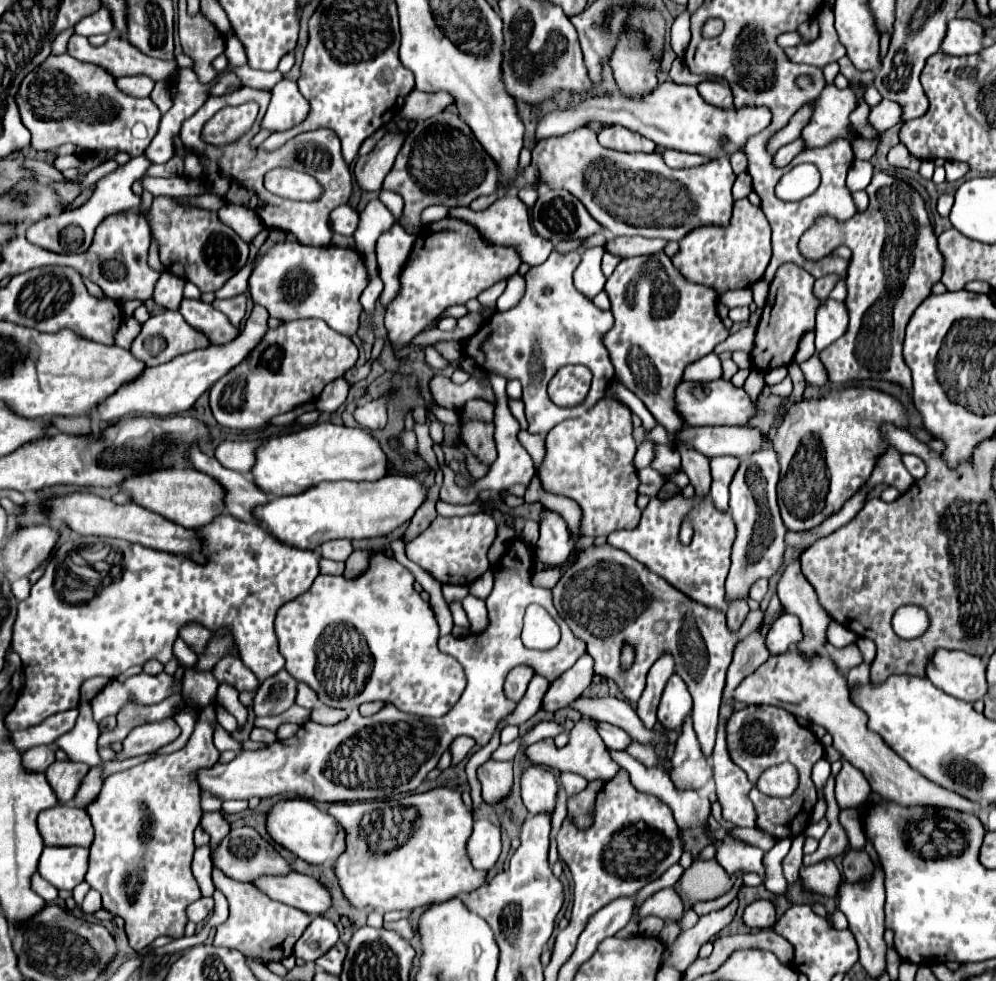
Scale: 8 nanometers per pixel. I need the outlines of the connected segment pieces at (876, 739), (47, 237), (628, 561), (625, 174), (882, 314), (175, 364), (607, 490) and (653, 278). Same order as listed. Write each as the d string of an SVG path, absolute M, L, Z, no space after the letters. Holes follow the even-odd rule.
M799 651L771 655L753 675L741 681L741 685L735 689L735 699L751 705L767 703L767 705L783 707L785 711L799 715L809 723L825 727L827 733L831 733L831 737L835 739L833 747L843 755L843 759L847 759L851 765L861 769L865 779L871 785L871 791L879 793L887 801L905 807L921 805L921 807L935 807L935 809L939 807L957 809L959 813L973 813L973 815L979 813L979 807L973 801L925 779L921 773L911 769L901 757L897 757L897 753L893 753L893 749L889 749L877 733L871 733L867 729L867 717L851 701L845 677L825 655L817 655L813 659L807 659Z
M145 155L133 157L129 163L121 165L115 173L97 181L97 189L95 189L93 197L83 207L69 211L69 213L53 213L53 217L45 217L45 221L37 221L37 223L29 225L27 241L43 247L47 251L53 251L53 253L85 253L85 249L89 249L89 245L93 241L93 233L95 233L97 225L107 215L141 207L141 197L131 191L131 185L133 185L133 181L137 181L137 177L145 175L151 165L153 163Z
M591 545L581 549L573 563L561 563L557 567L563 569L563 575L551 589L553 605L573 633L587 643L587 653L595 659L595 673L607 675L625 699L637 703L653 661L663 653L671 653L675 659L675 673L685 681L693 697L693 717L697 719L693 729L703 753L711 757L725 673L733 657L735 643L761 625L763 611L749 611L739 633L731 633L725 625L725 613L685 597L685 593L673 589L673 585L663 577L657 577L651 569L645 569L645 565L635 561L629 553L611 545ZM657 621L665 621L669 625L667 633L653 631ZM625 645L635 649L635 659L629 669L621 669L621 649Z
M579 127L561 137L551 137L539 141L533 149L533 163L543 171L543 183L553 189L571 191L591 213L591 217L601 223L613 235L641 235L641 237L661 237L667 241L681 241L689 231L701 225L725 227L731 221L733 195L731 187L735 173L731 169L729 157L721 157L691 169L669 169L661 155L657 153L621 153L599 145L597 133Z
M875 171L865 191L869 195L869 207L865 213L857 213L845 225L829 217L821 217L801 237L801 253L807 259L823 257L825 243L847 245L853 251L847 271L847 299L845 299L845 305L849 309L849 329L841 339L823 349L819 357L823 365L829 369L829 381L835 385L845 385L849 381L863 381L863 379L881 379L897 383L907 393L911 393L911 371L901 355L905 325L913 315L913 311L921 305L921 301L925 301L925 297L931 295L931 287L941 281L945 261L941 257L941 251L937 249L937 235L929 221L925 203L915 189L911 189L907 183L891 175L885 175L883 171Z
M255 305L237 339L233 339L225 345L209 345L205 349L179 355L165 365L145 369L139 379L123 385L105 403L101 403L89 415L89 419L93 419L93 421L115 421L115 419L121 419L125 415L169 417L169 415L187 411L189 407L193 407L193 403L205 391L209 391L215 385L215 381L219 381L219 377L225 377L225 373L229 373L229 369L237 367L241 361L245 361L245 357L249 357L249 351L253 351L257 347L257 341L261 341L261 337L265 337L267 329L269 329L267 319L269 319L267 309L261 307L261 305Z
M601 399L579 419L567 419L553 427L545 439L547 455L539 477L547 491L575 499L583 509L583 535L599 537L617 529L633 529L641 511L637 509L639 477L633 465L635 439L631 411L627 405Z
M665 253L623 259L607 279L605 291L611 299L615 325L605 333L603 341L615 367L615 379L633 391L653 413L659 425L667 429L673 445L681 453L683 471L695 485L697 497L703 497L709 493L711 485L709 459L677 437L677 433L681 433L681 429L689 429L689 425L685 425L677 409L673 409L673 389L683 381L687 365L709 355L715 345L725 341L729 335L721 317L717 317L717 291L707 285L685 281Z

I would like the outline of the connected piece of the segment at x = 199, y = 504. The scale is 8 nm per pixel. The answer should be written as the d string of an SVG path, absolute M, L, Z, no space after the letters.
M181 467L181 469L159 469L153 473L145 473L139 477L131 477L129 481L125 481L125 485L131 493L131 499L153 511L159 513L163 517L167 517L173 523L179 523L187 529L197 529L203 525L213 523L219 515L223 515L225 511L225 489L207 473L189 469L189 467Z

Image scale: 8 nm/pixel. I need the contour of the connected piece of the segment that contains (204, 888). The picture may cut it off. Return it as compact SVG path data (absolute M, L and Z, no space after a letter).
M209 845L195 849L193 875L195 875L203 895L213 895L213 891L215 891L213 881L211 881L211 867L213 867L213 861L211 861L211 849L209 849Z

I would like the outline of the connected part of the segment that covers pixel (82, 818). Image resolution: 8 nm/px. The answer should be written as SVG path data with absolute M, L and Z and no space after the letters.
M69 803L45 809L37 817L39 833L45 845L79 845L89 847L93 841L93 825L85 809Z

